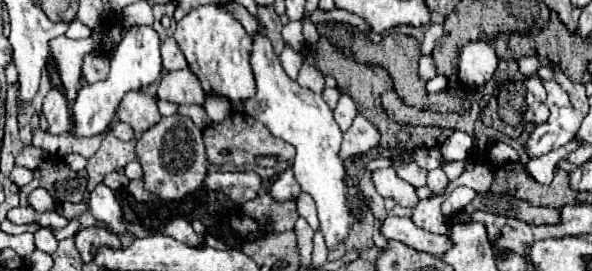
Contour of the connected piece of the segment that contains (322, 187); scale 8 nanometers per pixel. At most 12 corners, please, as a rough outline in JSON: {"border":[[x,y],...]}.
{"border":[[254,35],[258,91],[238,107],[294,145],[294,177],[316,201],[328,249],[354,221],[322,95],[284,73]]}

